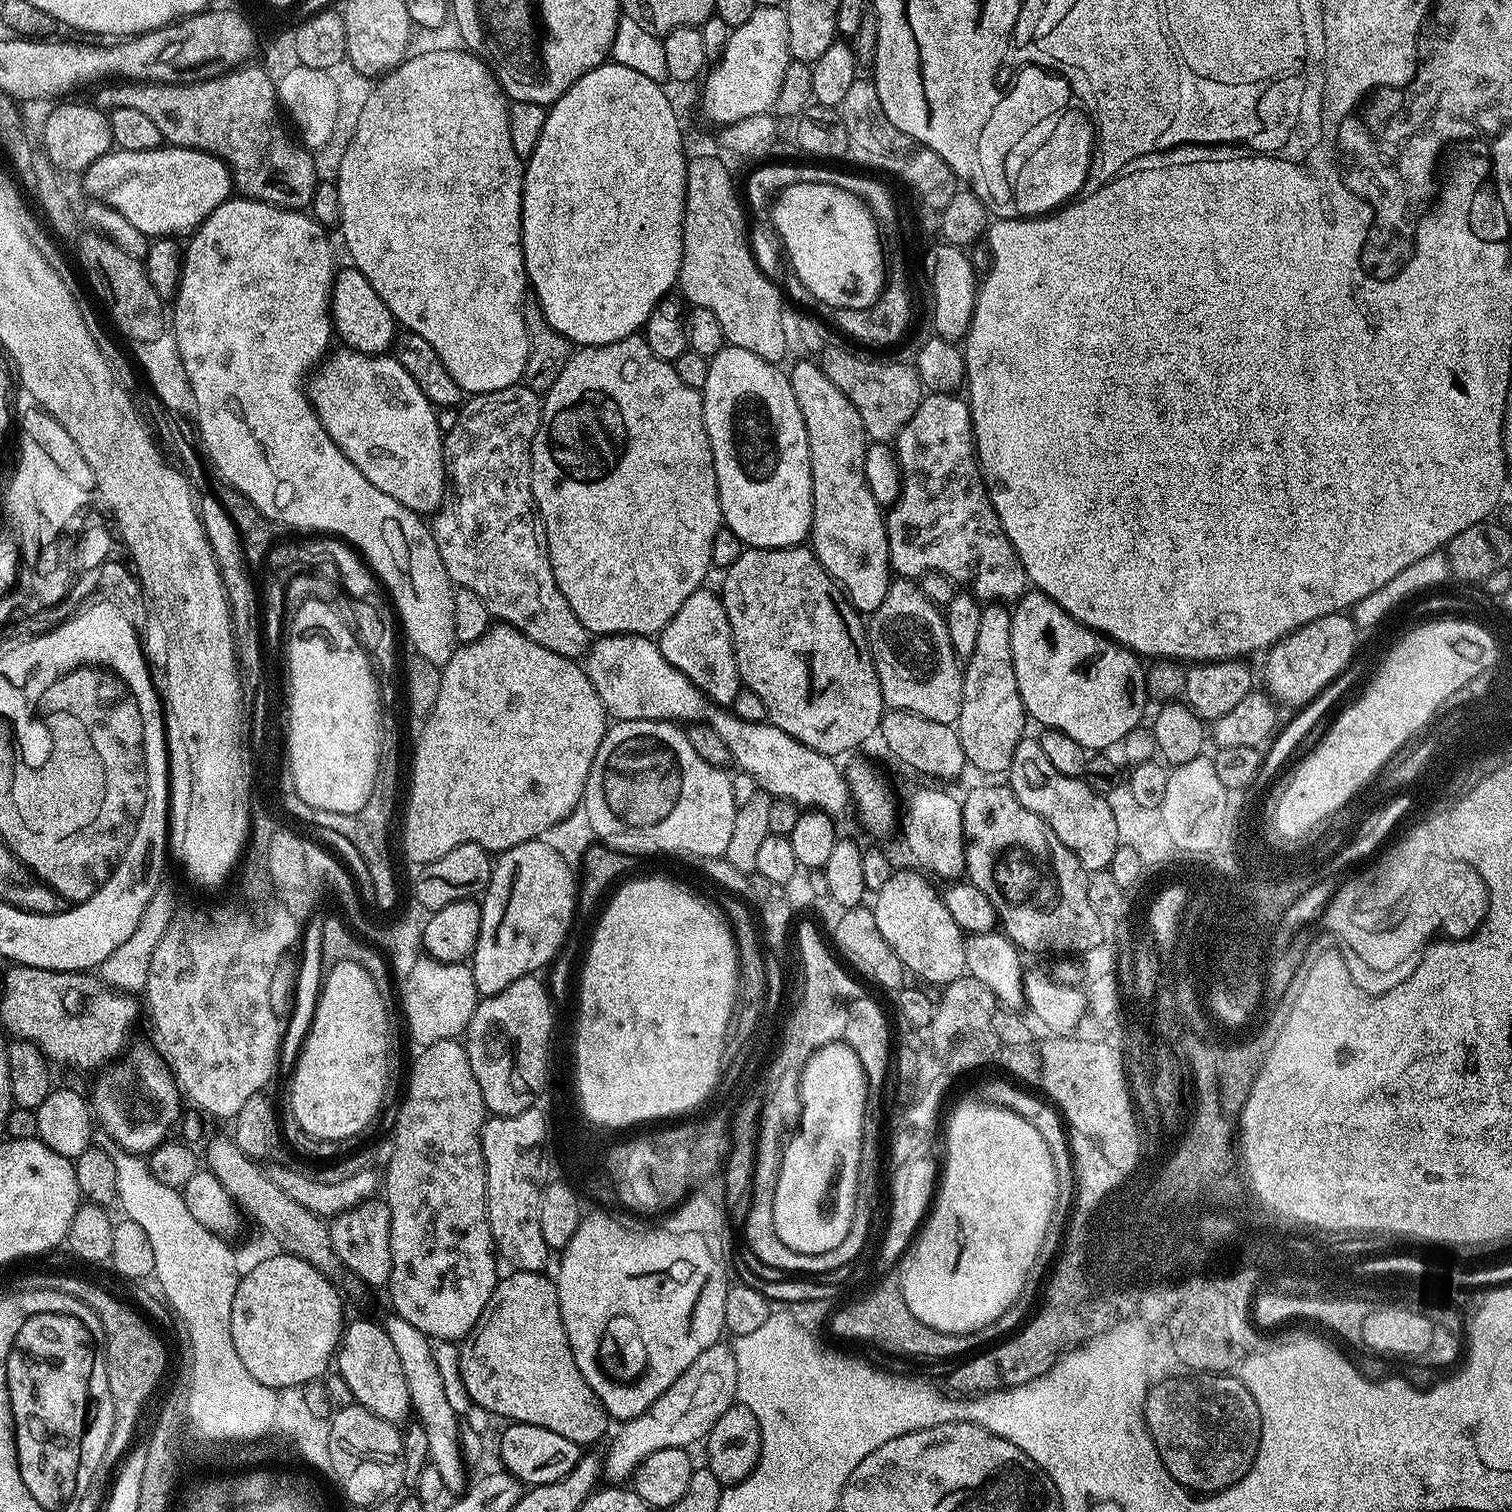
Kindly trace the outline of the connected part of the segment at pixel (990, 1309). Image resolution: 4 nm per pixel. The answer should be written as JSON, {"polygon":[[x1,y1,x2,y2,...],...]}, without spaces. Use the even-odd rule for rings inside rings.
{"polygon":[[964,1100,953,1110,948,1120,948,1157,942,1160,942,1175,938,1180,934,1203,898,1264,898,1285,911,1314,926,1326,950,1335,971,1336,999,1318,1004,1304,1016,1296,1016,1288,1020,1288,1020,1280,1024,1280,1024,1268,1032,1264,1036,1244,1040,1244,1040,1236,1044,1236,1044,1220,1048,1221,1048,1212,1052,1212,1052,1164,1048,1164,1048,1152,1044,1152,1044,1144,1040,1144,1042,1134,1038,1134,1026,1118,1014,1114,1009,1108,980,1100]]}

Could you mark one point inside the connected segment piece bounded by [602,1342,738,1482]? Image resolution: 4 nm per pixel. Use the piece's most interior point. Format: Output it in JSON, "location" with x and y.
{"location":[684,1415]}

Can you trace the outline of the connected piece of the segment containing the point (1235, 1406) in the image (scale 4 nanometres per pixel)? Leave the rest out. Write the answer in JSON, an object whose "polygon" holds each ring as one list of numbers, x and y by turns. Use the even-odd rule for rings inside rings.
{"polygon":[[1208,1374,1190,1379,1155,1381,1149,1387,1144,1403,1144,1421,1166,1470,1185,1490,1196,1494,1219,1494,1233,1488,1252,1468,1262,1438,1262,1414,1258,1402,1254,1402,1254,1394,1246,1390,1239,1375]]}

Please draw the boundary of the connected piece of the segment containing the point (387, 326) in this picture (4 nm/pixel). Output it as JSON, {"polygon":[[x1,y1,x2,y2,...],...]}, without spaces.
{"polygon":[[345,266,337,271,334,276,332,287,332,326,345,349,361,352,367,356,379,356,387,353,393,347,398,335,398,325,390,314,386,302,378,298,374,286,366,282,366,278,354,267]]}

